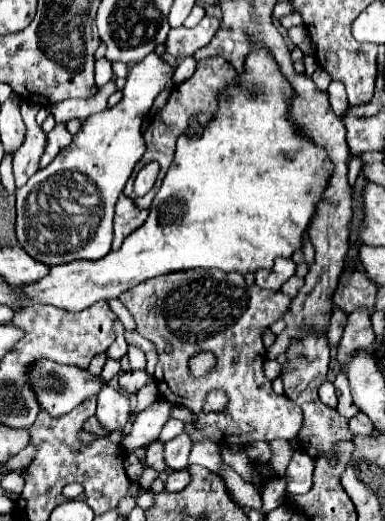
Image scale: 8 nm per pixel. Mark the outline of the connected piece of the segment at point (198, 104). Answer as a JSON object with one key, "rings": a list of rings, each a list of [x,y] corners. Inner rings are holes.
{"rings":[[[211,57],[211,59],[205,59],[205,61],[197,63],[197,71],[193,73],[193,77],[189,77],[189,79],[183,81],[181,85],[173,87],[173,93],[169,95],[167,105],[165,105],[159,113],[155,113],[155,115],[151,117],[149,127],[147,127],[147,131],[143,133],[145,143],[147,143],[147,151],[145,151],[143,159],[135,165],[135,173],[137,173],[137,171],[139,171],[141,167],[145,167],[147,163],[157,161],[157,163],[161,165],[161,175],[159,175],[157,183],[155,183],[155,187],[153,187],[145,197],[137,197],[137,195],[133,193],[135,173],[131,175],[129,183],[125,185],[125,191],[123,191],[127,197],[131,197],[131,199],[135,201],[137,207],[147,209],[147,207],[151,205],[153,197],[157,195],[157,191],[159,191],[159,187],[161,187],[161,181],[163,181],[165,173],[169,171],[169,167],[171,167],[171,163],[173,163],[177,139],[179,139],[181,135],[187,135],[187,137],[199,137],[199,135],[201,135],[205,123],[209,123],[209,121],[213,119],[213,115],[217,113],[217,93],[223,91],[229,83],[235,83],[235,79],[237,79],[237,73],[235,73],[235,69],[231,67],[229,61],[225,61],[223,57]],[[193,115],[197,115],[197,121],[199,121],[199,131],[197,131],[195,135],[191,135],[191,131],[187,131],[187,129],[189,129],[189,121],[191,121]]]}

